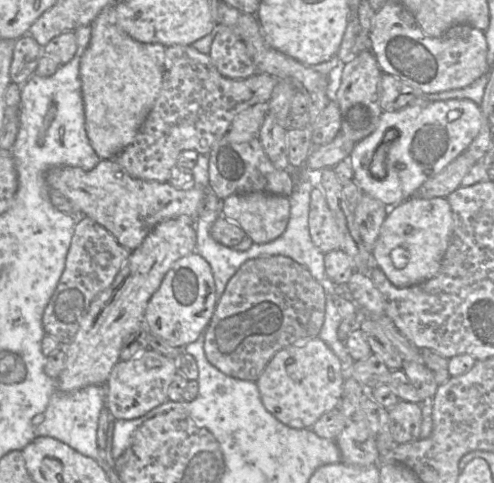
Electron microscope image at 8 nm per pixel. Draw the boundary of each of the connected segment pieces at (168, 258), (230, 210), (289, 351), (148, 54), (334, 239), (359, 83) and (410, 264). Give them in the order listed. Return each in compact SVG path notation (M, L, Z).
M175 218L159 223L140 246L131 251L111 286L92 301L72 343L61 347L66 352L65 368L57 378L61 391L106 385L113 367L121 360L120 352L125 341L142 327L150 298L173 264L196 250L196 243L195 222Z
M264 192L234 193L222 201L222 216L241 227L254 244L271 242L286 230L290 201L286 196Z
M318 336L278 351L256 381L266 410L284 425L310 429L325 413L339 407L346 370Z
M115 4L103 9L90 26L91 38L79 65L85 128L99 158L113 159L132 143L159 96L165 72L166 47L158 43L136 41L125 33L116 22Z
M320 187L311 192L309 230L313 243L324 254L341 249L342 234Z
M371 50L356 53L351 61L344 64L341 85L336 93L335 101L341 114L340 134L355 144L369 136L378 125L383 112L380 107L382 74Z
M445 197L413 198L391 207L372 250L374 265L398 288L420 284L435 277L453 233L453 214Z

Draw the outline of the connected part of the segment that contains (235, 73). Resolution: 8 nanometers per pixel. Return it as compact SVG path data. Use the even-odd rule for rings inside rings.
M215 27L209 56L219 73L230 79L246 79L258 74L241 37L233 28Z

